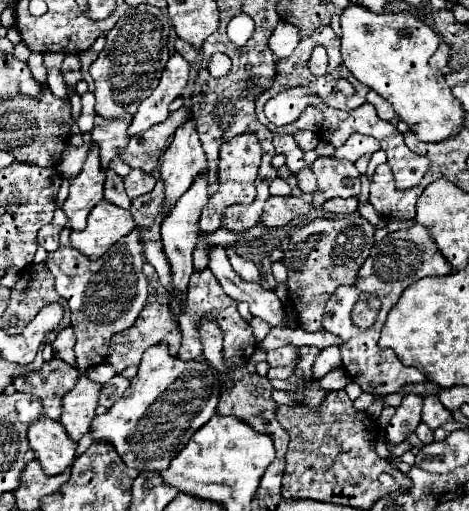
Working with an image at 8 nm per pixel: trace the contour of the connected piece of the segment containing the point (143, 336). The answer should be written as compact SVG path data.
M150 303L142 309L142 313L138 315L136 323L122 331L122 333L116 333L112 337L112 343L110 343L110 349L108 349L108 361L114 365L116 373L120 373L124 367L130 367L130 365L138 365L140 363L140 357L144 353L144 349L156 345L156 343L170 343L168 349L170 349L170 355L176 355L178 353L178 347L180 347L180 341L182 341L182 333L180 333L180 327L178 327L178 321L172 319L172 309L168 305L162 305L162 303Z

